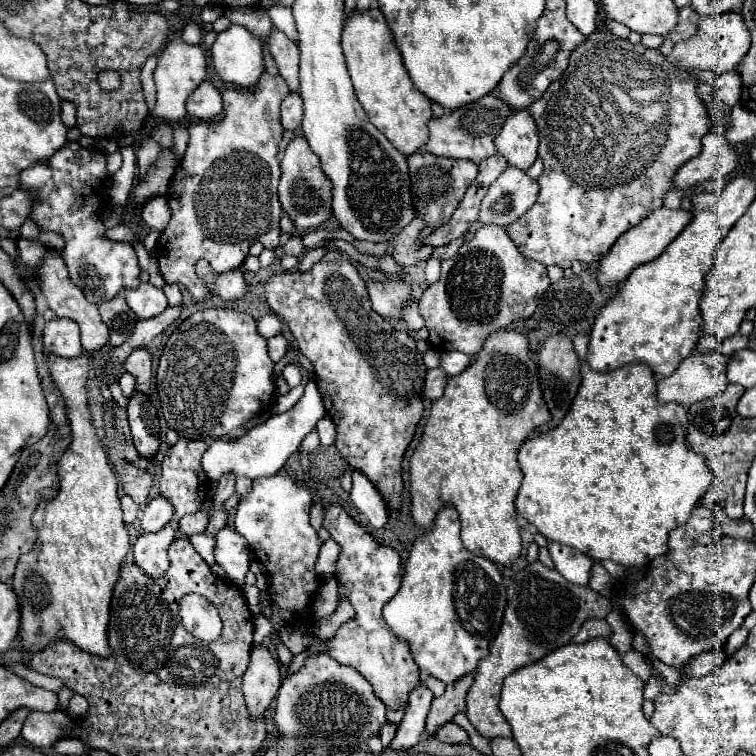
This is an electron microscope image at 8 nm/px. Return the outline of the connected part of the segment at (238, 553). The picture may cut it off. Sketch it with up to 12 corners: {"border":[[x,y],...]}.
{"border":[[233,527],[217,533],[215,559],[235,585],[249,571],[249,545]]}

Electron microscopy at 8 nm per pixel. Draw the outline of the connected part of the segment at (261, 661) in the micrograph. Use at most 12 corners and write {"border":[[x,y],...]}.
{"border":[[251,651],[243,695],[251,721],[263,717],[281,685],[271,651]]}

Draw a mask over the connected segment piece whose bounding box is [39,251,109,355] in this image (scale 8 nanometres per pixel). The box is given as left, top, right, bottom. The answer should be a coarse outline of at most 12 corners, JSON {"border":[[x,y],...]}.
{"border":[[57,251],[45,255],[41,293],[57,317],[81,329],[83,351],[109,343],[97,305],[67,275]]}

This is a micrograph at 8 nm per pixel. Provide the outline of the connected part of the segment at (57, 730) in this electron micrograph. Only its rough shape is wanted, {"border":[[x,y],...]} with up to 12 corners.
{"border":[[31,711],[23,739],[39,749],[69,737],[65,715]]}

